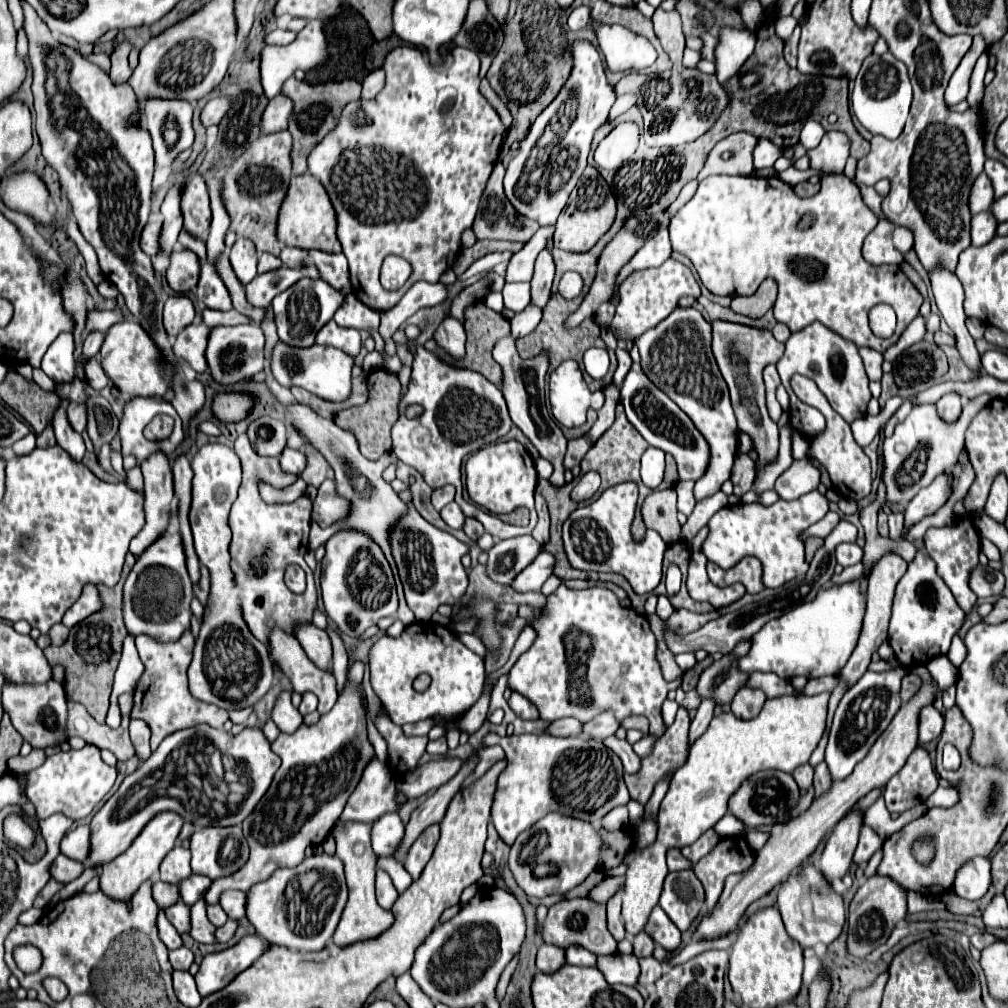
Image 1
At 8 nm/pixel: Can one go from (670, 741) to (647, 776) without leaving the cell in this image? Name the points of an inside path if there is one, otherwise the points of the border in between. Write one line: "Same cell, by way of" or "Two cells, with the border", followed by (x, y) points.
Same cell, by way of (662, 758)

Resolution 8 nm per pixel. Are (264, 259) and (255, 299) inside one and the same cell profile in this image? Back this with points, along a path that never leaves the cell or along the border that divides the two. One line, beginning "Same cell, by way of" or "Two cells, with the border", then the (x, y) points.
Two cells, with the border (258, 273), (269, 273), (271, 270), (276, 270), (277, 268), (280, 268), (282, 265)

